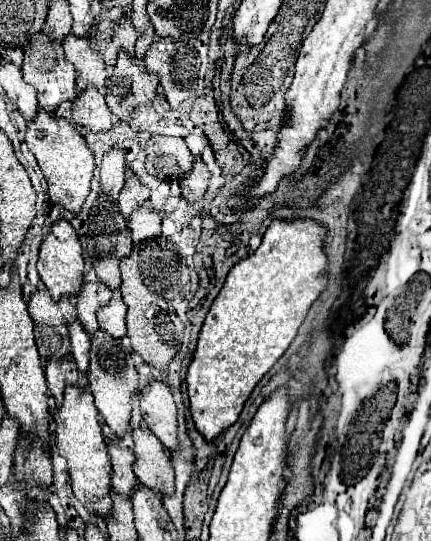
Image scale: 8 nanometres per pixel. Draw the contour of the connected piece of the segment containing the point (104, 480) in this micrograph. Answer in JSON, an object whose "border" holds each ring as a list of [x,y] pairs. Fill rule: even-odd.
{"border":[[[83,383],[67,385],[63,403],[55,409],[53,415],[57,429],[57,449],[59,455],[67,459],[69,465],[69,479],[75,497],[91,511],[105,517],[111,511],[111,463],[107,455],[107,445],[101,433],[101,425],[97,421],[97,407],[93,403],[93,393],[83,387]]]}

